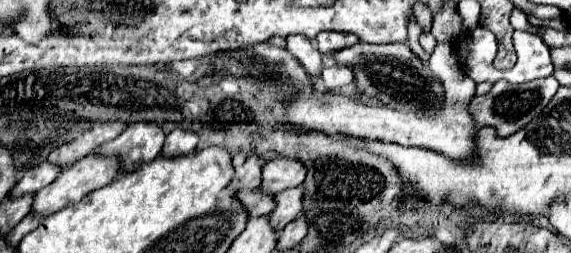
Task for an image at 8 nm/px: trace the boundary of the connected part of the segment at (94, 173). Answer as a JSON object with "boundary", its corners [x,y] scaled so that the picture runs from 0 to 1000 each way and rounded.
{"boundary":[[[166,601],[149,617],[145,632],[117,656],[86,735],[79,735],[75,751],[68,751],[61,767],[61,798],[58,798],[58,838],[72,846],[72,854],[86,854],[121,806],[138,798],[145,775],[152,775],[156,759],[187,735],[205,688],[208,688],[208,617],[170,617]]]}

